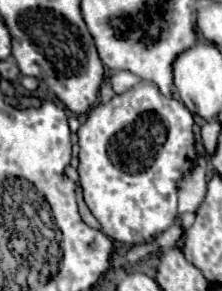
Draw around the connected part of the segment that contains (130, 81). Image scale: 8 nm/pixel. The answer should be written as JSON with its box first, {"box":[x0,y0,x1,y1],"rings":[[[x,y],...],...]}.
{"box":[110,71,140,93],"rings":[[[118,71],[118,73],[114,73],[112,79],[110,79],[110,83],[112,83],[112,87],[114,87],[116,93],[128,91],[128,89],[134,87],[138,81],[140,81],[140,79],[138,79],[134,73],[130,73],[130,71]]]}

